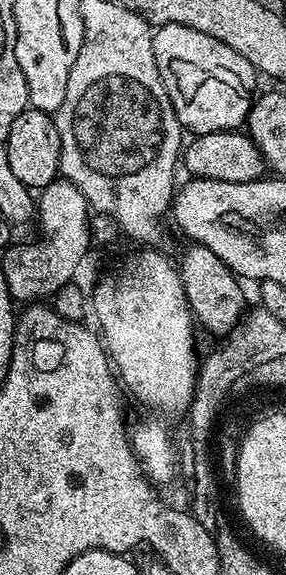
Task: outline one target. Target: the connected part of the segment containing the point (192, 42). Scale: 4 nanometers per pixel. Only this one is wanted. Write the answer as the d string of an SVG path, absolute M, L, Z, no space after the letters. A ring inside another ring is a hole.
M182 24L156 26L152 43L162 84L185 131L192 130L193 135L209 134L235 130L247 123L257 93L258 72L246 56L238 56L238 52L222 44L222 40L214 40L214 36L206 36L206 32Z

